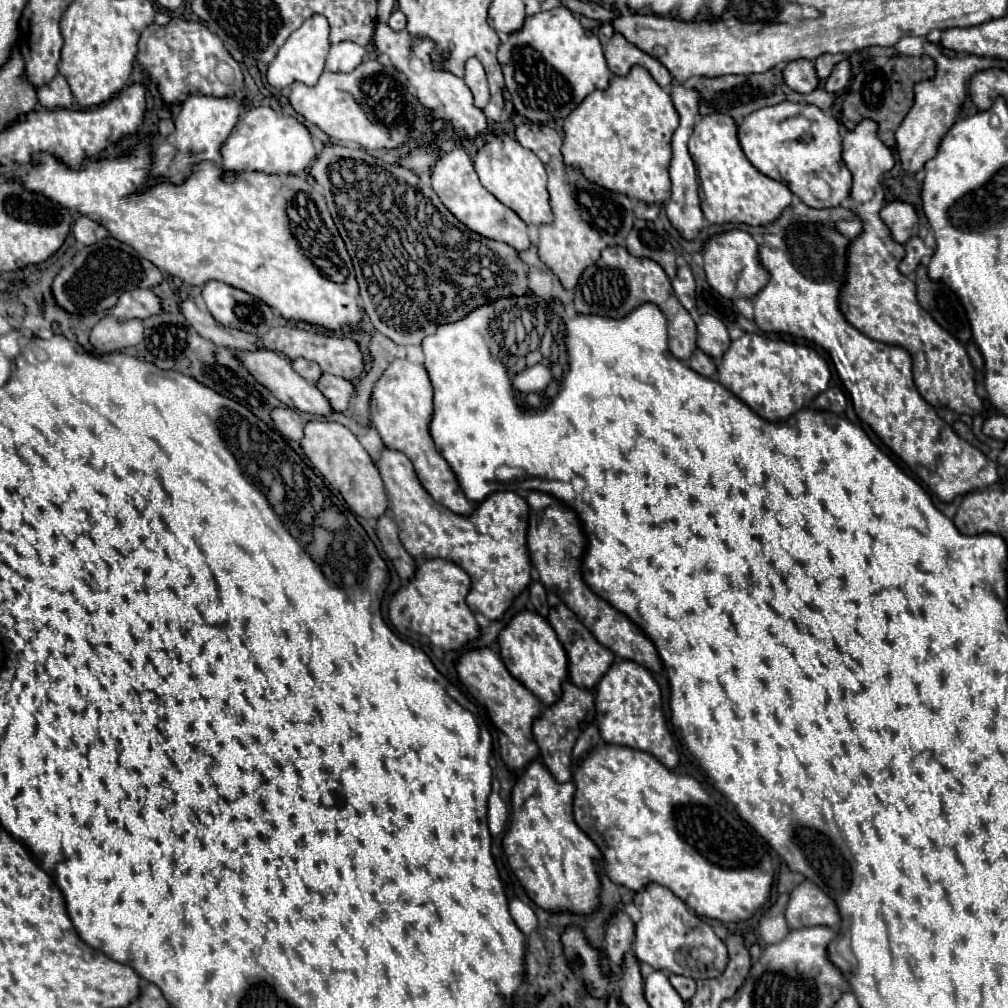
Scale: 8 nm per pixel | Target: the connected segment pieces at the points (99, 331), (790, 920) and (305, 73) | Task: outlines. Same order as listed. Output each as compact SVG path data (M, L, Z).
M107 314L93 326L89 340L101 354L137 346L143 340L143 322L137 318L119 320Z
M801 882L789 898L785 918L789 928L805 928L805 926L829 926L837 928L841 922L839 910L815 882Z
M315 14L311 18L307 18L297 30L291 32L291 36L287 38L287 42L279 48L277 56L273 58L273 62L269 64L269 70L267 70L267 80L271 86L275 88L287 88L291 86L293 82L303 82L307 86L313 86L323 68L325 68L325 58L327 58L327 52L329 52L329 24L327 24L327 18L321 16L321 14Z

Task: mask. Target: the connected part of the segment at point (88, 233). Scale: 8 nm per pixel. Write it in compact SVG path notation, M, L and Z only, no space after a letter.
M79 216L73 226L73 236L77 242L91 246L91 244L103 240L107 236L107 230L103 230L103 226L99 226L95 220L91 220L87 216Z

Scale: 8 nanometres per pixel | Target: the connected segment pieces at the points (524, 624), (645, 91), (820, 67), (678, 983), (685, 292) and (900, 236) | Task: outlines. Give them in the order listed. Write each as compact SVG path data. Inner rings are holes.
M519 612L499 634L499 652L509 674L533 692L545 706L559 702L561 684L569 680L567 652L555 636L555 630L537 612Z
M633 66L627 76L615 76L607 90L595 90L589 94L567 118L563 124L563 158L571 166L579 166L591 182L599 182L607 186L607 190L615 190L619 194L627 194L629 198L663 204L671 196L671 180L669 180L669 162L671 162L671 136L679 126L679 114L673 110L671 96L661 90L661 86L643 70L641 66Z
M821 54L821 56L815 60L815 68L817 68L817 76L819 76L819 80L829 78L833 66L835 66L837 62L841 62L843 58L845 58L843 54Z
M671 974L669 976L669 982L679 992L679 996L683 998L683 1002L689 1002L693 998L693 994L695 994L695 980L693 978L685 978L685 976Z
M689 266L677 268L677 276L671 280L671 286L675 290L677 300L687 310L693 310L695 308L695 280L693 280L693 272Z
M899 200L889 202L885 208L881 208L879 216L885 222L885 226L891 230L891 236L895 238L895 242L905 244L911 238L911 230L917 224L917 214L911 204L905 204Z

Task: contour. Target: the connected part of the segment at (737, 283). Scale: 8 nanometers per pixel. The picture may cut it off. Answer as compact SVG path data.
M729 230L707 238L703 250L703 268L707 282L713 290L721 296L735 300L735 298L753 298L765 284L767 284L767 270L759 266L759 246L753 236L745 230Z

